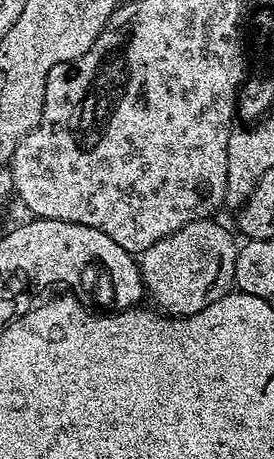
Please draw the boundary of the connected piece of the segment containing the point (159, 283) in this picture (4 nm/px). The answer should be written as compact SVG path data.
M207 218L188 222L188 226L180 226L180 230L168 234L168 238L160 238L160 242L141 252L142 283L149 299L151 296L163 313L191 316L204 310L204 306L212 306L212 302L224 298L235 287L239 245L234 244L235 233L216 221Z

